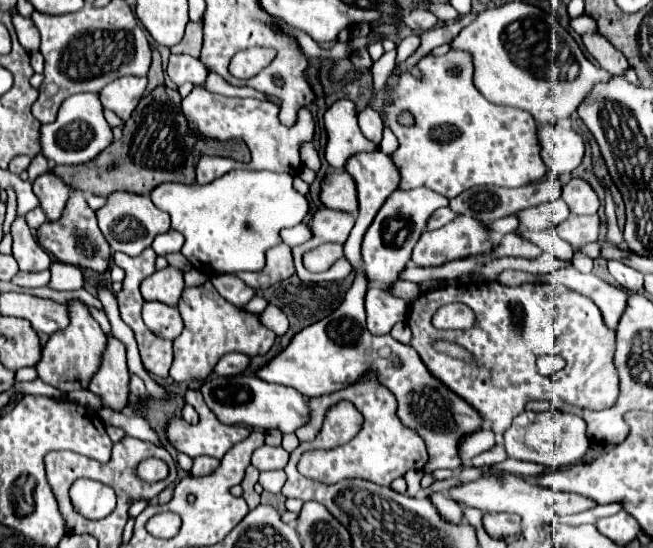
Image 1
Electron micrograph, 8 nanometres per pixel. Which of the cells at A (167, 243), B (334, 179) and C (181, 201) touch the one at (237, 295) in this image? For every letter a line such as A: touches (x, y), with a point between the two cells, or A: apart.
A: apart
B: apart
C: touches (224, 272)

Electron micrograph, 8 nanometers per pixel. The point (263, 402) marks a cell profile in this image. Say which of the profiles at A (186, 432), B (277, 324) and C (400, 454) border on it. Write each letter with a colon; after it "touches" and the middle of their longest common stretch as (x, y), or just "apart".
A: touches (218, 418)
B: apart
C: touches (310, 416)

